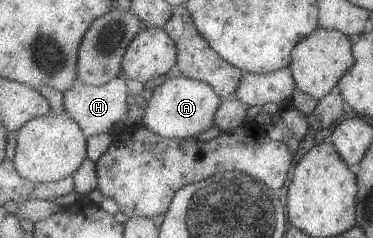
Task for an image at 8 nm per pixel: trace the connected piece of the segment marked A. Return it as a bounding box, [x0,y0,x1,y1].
[142,72,221,139]

